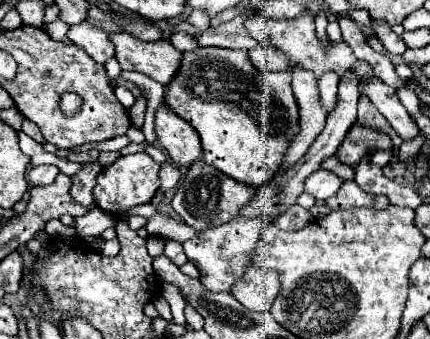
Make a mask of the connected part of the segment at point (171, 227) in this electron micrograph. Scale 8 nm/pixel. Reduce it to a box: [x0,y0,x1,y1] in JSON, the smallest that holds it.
[145,212,197,242]

